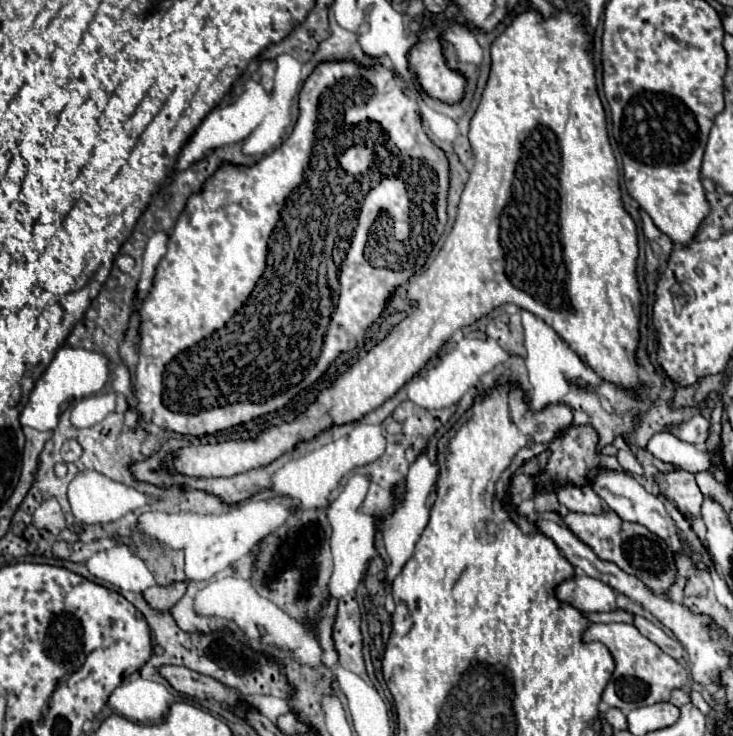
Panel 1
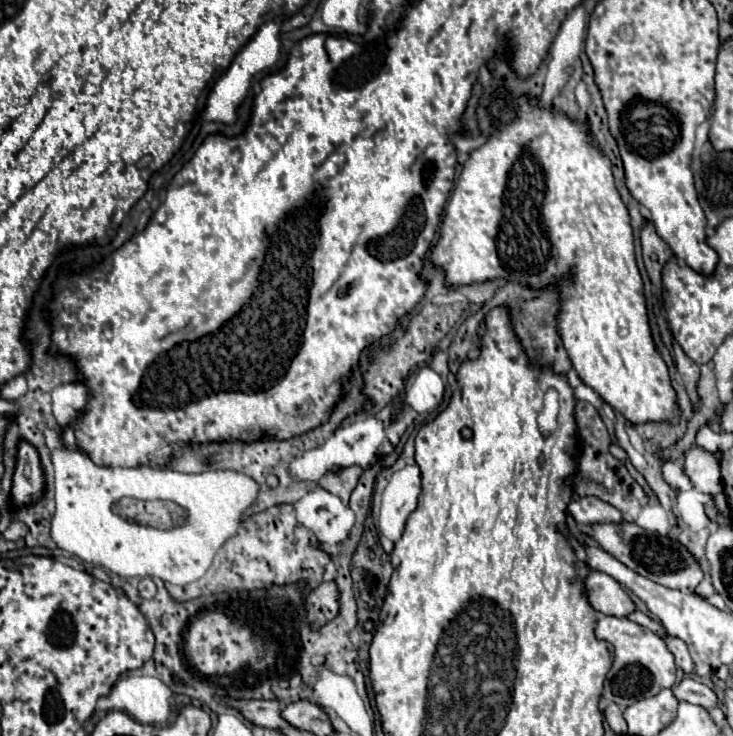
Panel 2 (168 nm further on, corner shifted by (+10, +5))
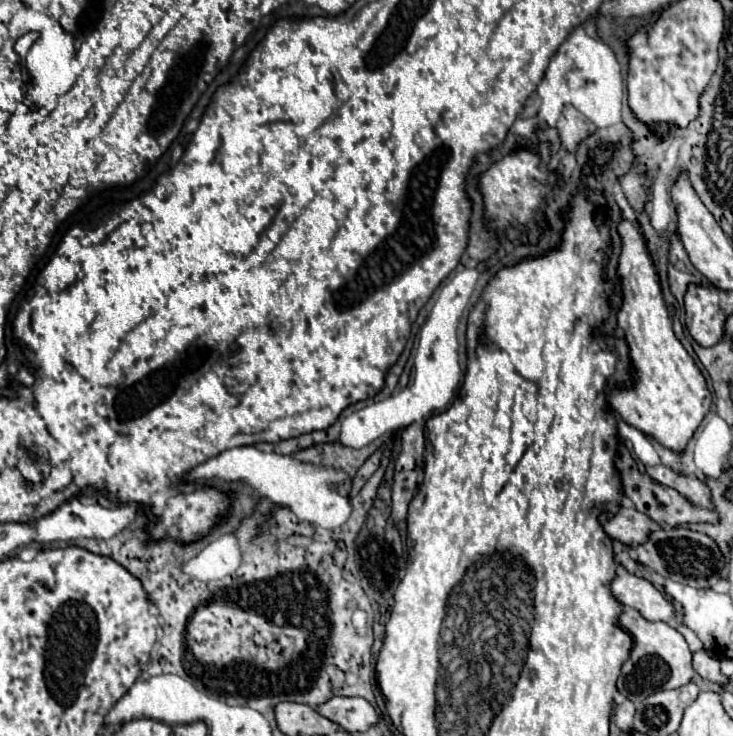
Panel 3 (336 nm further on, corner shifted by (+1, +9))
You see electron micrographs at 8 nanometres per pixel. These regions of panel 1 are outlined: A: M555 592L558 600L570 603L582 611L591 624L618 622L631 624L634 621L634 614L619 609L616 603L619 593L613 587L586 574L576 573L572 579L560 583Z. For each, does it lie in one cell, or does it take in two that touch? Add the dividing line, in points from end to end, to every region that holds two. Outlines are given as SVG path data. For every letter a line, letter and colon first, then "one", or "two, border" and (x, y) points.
A: two, border (618, 609), (604, 613), (593, 612), (585, 614)

